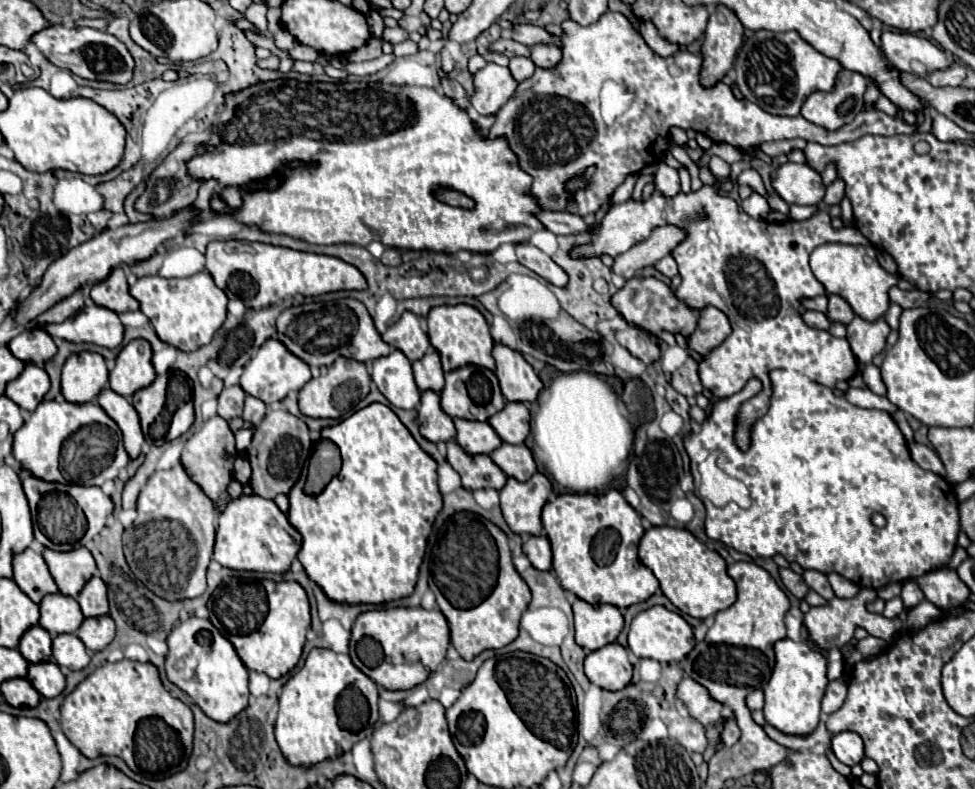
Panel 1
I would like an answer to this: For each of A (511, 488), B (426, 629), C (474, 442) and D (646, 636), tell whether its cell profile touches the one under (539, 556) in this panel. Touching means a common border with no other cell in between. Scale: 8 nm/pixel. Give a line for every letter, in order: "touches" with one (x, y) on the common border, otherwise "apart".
A: touches (533, 535)
B: apart
C: apart
D: apart

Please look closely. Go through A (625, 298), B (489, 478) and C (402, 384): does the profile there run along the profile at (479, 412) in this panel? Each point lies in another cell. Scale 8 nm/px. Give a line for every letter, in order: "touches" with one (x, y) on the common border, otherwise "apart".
A: apart
B: apart
C: apart

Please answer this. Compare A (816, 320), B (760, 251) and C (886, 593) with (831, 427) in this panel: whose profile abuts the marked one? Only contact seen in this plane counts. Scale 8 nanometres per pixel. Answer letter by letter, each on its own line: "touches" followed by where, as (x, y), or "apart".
A: apart
B: touches (802, 374)
C: touches (889, 583)

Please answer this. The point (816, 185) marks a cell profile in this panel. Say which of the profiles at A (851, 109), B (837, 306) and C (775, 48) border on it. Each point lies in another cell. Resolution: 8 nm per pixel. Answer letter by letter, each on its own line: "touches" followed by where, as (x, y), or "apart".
A: apart
B: apart
C: apart

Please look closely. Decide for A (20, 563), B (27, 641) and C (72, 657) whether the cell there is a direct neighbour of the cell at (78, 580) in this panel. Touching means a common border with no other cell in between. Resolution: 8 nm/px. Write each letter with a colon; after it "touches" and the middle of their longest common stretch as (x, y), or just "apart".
A: touches (49, 570)
B: apart
C: apart

